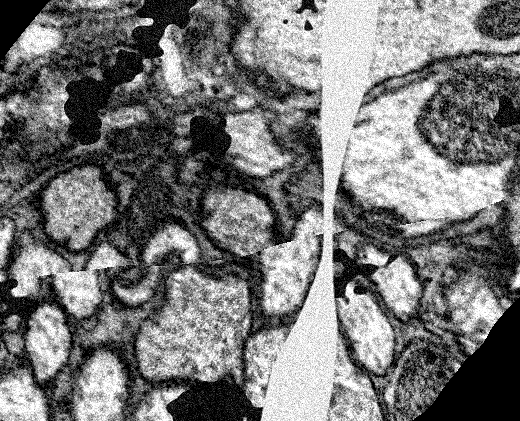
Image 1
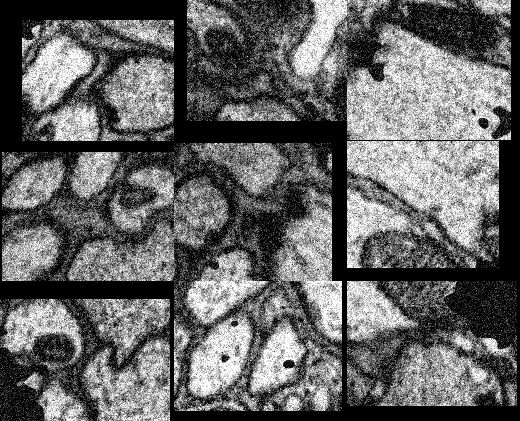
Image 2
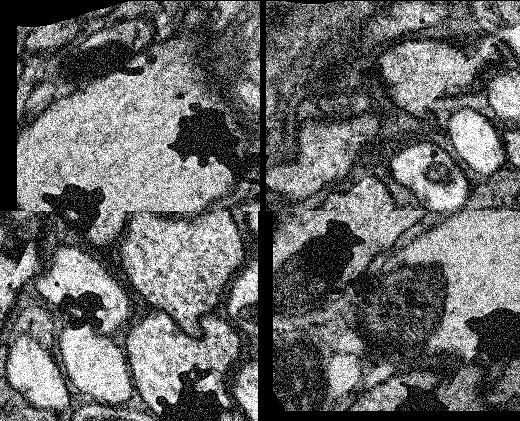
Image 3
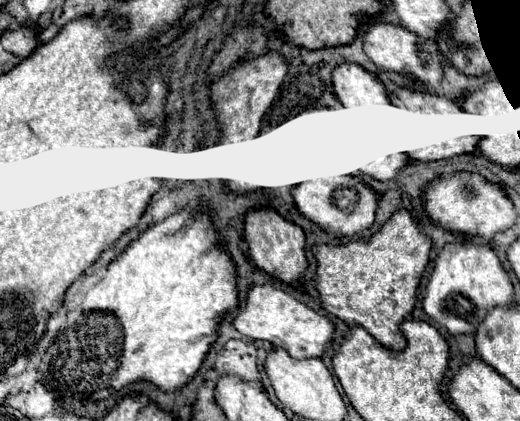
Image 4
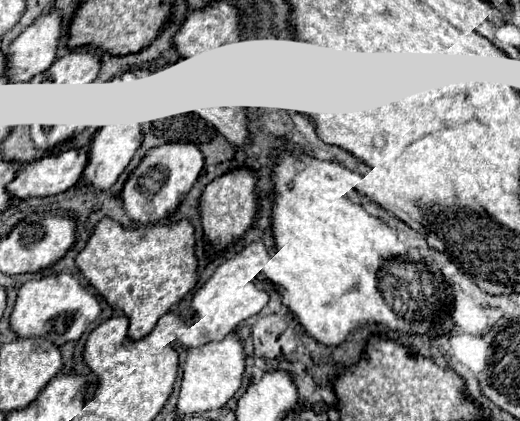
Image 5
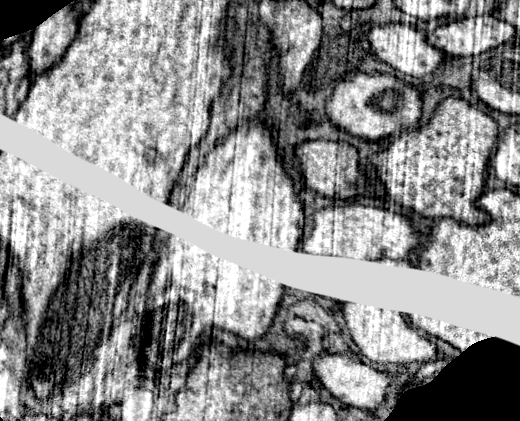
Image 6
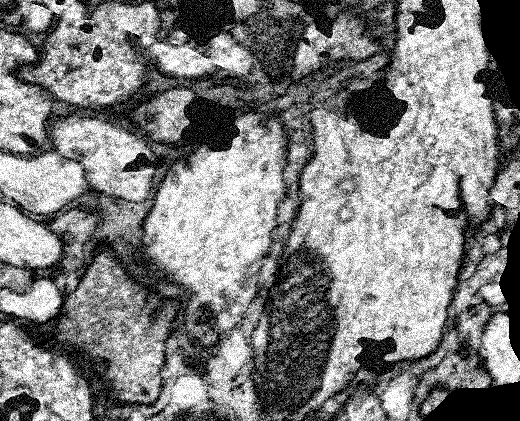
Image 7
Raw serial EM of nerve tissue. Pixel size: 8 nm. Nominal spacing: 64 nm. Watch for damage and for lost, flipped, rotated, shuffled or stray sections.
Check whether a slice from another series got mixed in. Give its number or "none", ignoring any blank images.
none

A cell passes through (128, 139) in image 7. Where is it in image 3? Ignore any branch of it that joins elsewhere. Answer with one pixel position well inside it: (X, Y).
(75, 281)

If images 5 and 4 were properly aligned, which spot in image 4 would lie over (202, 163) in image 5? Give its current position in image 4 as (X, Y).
(298, 202)

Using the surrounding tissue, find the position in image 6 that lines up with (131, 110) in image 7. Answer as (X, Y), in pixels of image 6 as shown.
(376, 188)

